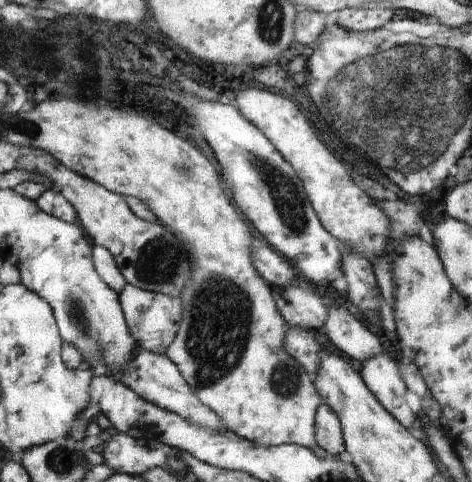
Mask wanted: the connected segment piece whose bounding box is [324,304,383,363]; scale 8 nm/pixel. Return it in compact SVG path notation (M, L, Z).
M341 306L327 309L324 332L334 346L352 360L364 362L383 352L380 340Z

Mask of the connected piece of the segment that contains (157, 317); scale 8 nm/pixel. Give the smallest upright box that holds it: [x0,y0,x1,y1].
[119,283,182,355]

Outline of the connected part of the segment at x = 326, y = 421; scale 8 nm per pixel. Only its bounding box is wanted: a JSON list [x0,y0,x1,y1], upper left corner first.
[315,402,346,457]

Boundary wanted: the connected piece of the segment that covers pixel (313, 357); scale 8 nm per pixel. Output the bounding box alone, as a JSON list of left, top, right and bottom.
[285,327,322,376]

